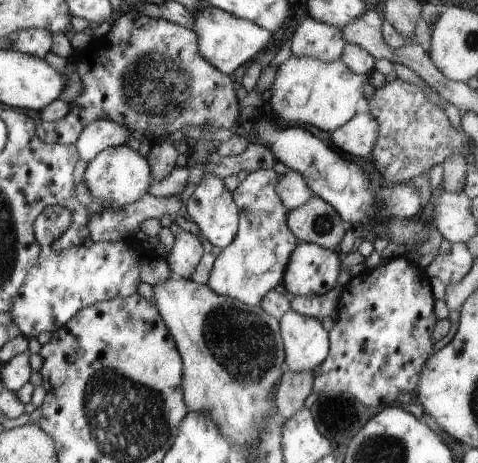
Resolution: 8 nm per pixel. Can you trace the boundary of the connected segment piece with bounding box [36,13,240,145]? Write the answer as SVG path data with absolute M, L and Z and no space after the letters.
M120 13L117 14L111 20L110 31L107 35L101 38L93 38L91 42L84 48L84 50L74 51L70 56L69 61L76 66L76 72L80 74L80 82L82 82L82 91L72 102L70 102L70 112L62 118L62 120L56 121L42 121L36 127L36 134L40 139L43 139L47 144L61 143L73 144L78 141L78 138L83 133L83 130L91 125L96 120L109 120L122 124L126 130L131 131L131 136L140 142L146 142L152 144L158 136L169 136L176 131L184 131L188 126L194 126L194 128L206 128L206 130L216 130L216 128L225 127L227 129L234 130L234 122L238 120L240 116L240 108L238 108L238 102L236 102L236 94L234 94L234 84L230 80L229 76L223 74L222 71L217 70L202 54L200 54L198 34L194 30L188 27L182 27L178 24L168 22L168 20L150 18L150 16L138 16L138 14Z

